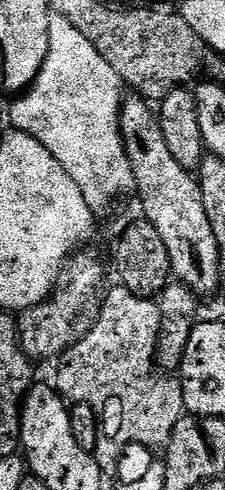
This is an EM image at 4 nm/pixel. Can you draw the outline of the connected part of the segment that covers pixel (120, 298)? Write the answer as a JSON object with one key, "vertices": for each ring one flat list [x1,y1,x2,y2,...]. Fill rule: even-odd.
{"vertices":[[123,286,115,287,107,289,100,306,100,314,92,323,92,329,74,347,59,357,60,369,56,372,56,380,54,379,54,387,65,401,72,404,88,404,96,412,100,420,100,433,94,455,101,472,105,474,111,474,119,466,124,451,131,444,163,449,170,434,174,434,174,426,178,426,178,422,186,414,179,379,175,375,154,370,157,367,156,344,159,342,160,328,157,301,134,294]]}

